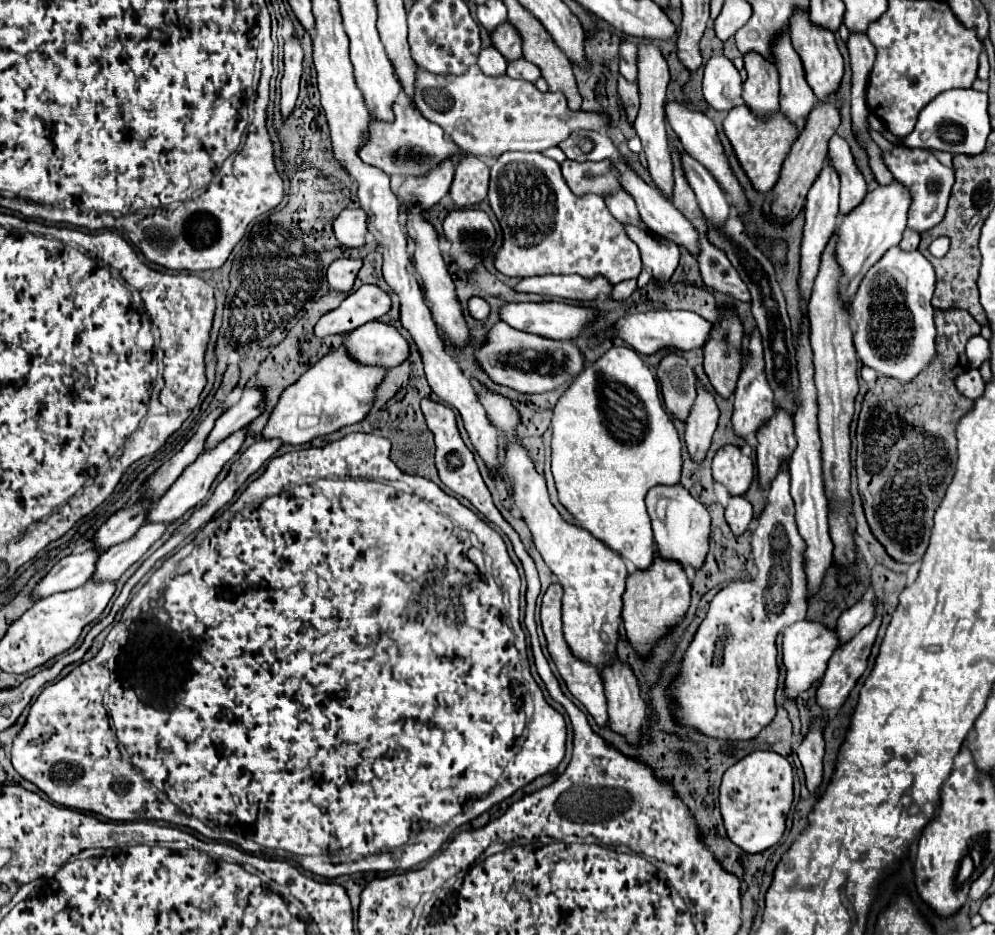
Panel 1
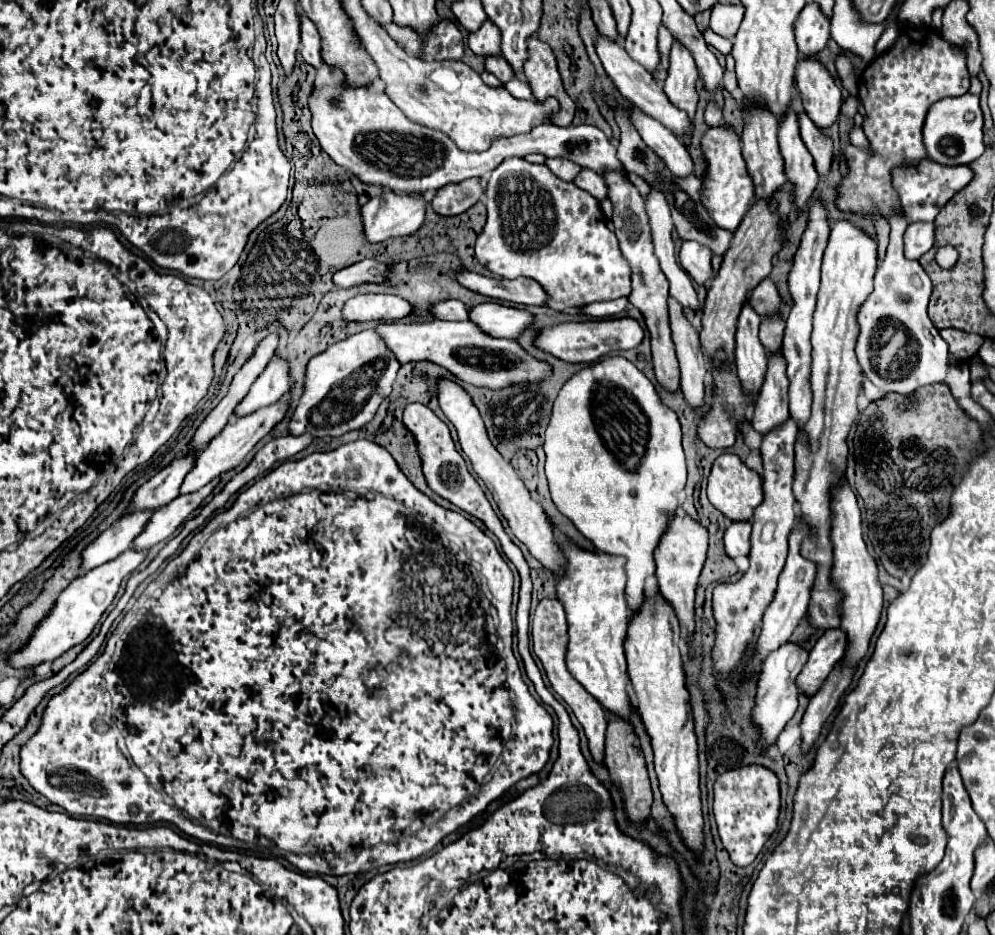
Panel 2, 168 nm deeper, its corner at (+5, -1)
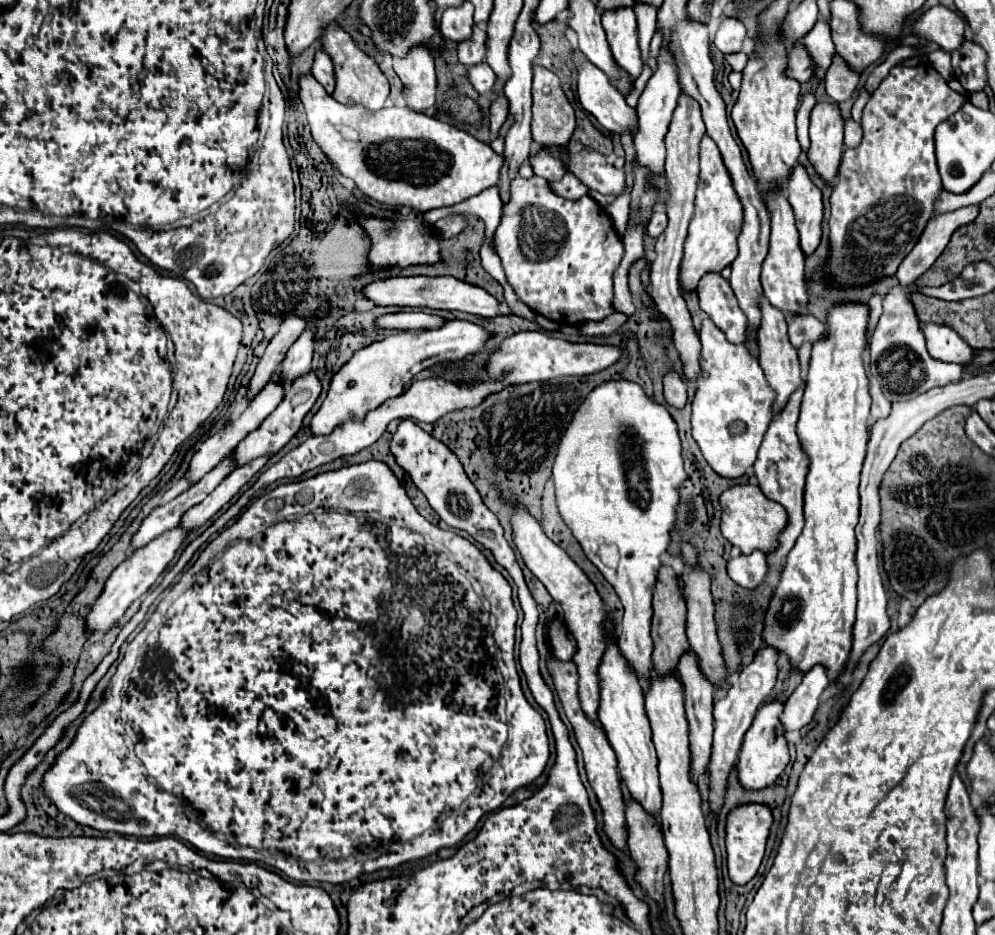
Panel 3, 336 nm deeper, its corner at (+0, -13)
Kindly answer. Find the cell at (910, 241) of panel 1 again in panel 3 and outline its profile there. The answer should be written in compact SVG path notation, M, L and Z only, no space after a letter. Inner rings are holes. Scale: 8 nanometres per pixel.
M976 204L934 216L928 222L922 238L916 242L914 250L900 264L900 268L896 272L898 282L902 286L914 284L914 280L920 274L924 274L936 262L936 258L942 254L942 250L946 248L954 230L958 230L960 226L964 226L968 222L974 222L976 216L978 216Z

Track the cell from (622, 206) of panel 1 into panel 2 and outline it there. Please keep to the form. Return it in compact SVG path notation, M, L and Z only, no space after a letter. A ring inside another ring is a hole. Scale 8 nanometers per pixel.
M581 170L581 174L573 180L579 188L583 188L585 192L589 192L597 202L603 202L609 198L609 186L605 184L605 180L599 174L593 174L593 170Z

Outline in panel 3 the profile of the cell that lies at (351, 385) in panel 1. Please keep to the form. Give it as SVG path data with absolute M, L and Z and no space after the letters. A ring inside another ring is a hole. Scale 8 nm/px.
M452 320L452 322L444 322L436 330L424 330L420 334L400 332L384 338L382 342L374 342L358 350L352 356L352 360L334 374L328 396L310 422L312 434L316 436L330 434L338 424L342 424L350 416L364 418L368 410L374 410L388 398L402 394L402 390L418 372L432 368L438 362L444 364L444 362L462 360L474 354L476 350L484 348L486 342L488 342L488 332L484 332L480 326L464 320Z

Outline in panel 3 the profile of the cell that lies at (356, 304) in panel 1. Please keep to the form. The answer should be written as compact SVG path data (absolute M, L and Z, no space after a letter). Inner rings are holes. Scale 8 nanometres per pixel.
M398 312L378 318L378 324L392 330L432 330L442 326L442 318L424 312Z

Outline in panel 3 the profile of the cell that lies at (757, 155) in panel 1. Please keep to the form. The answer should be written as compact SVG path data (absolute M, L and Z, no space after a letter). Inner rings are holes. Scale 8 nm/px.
M704 134L700 142L700 178L694 200L694 216L688 226L678 270L678 282L684 292L696 292L704 274L722 272L734 262L738 254L738 226L742 226L742 206L738 206L738 198L730 186L730 174L726 174L726 166L722 166L722 154L718 154L718 146L714 146L714 140Z

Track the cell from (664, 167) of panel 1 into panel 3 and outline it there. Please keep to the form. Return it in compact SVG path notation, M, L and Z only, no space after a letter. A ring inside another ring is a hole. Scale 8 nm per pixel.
M710 318L702 322L700 342L700 368L706 376L698 376L696 394L692 400L692 436L716 474L722 478L740 478L756 462L766 428L774 418L772 406L776 394L770 388L758 358L744 344L730 344L722 330L710 322ZM738 426L742 426L740 432L736 432Z

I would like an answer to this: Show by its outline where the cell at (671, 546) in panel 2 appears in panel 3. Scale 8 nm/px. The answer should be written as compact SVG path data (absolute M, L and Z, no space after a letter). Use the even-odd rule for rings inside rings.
M686 652L678 664L678 672L684 684L684 708L686 708L686 720L690 726L690 778L692 782L698 782L698 778L706 772L706 766L710 762L710 750L712 750L712 730L714 730L714 716L712 716L712 692L714 686L702 676L700 668L698 668L698 658L694 652Z

